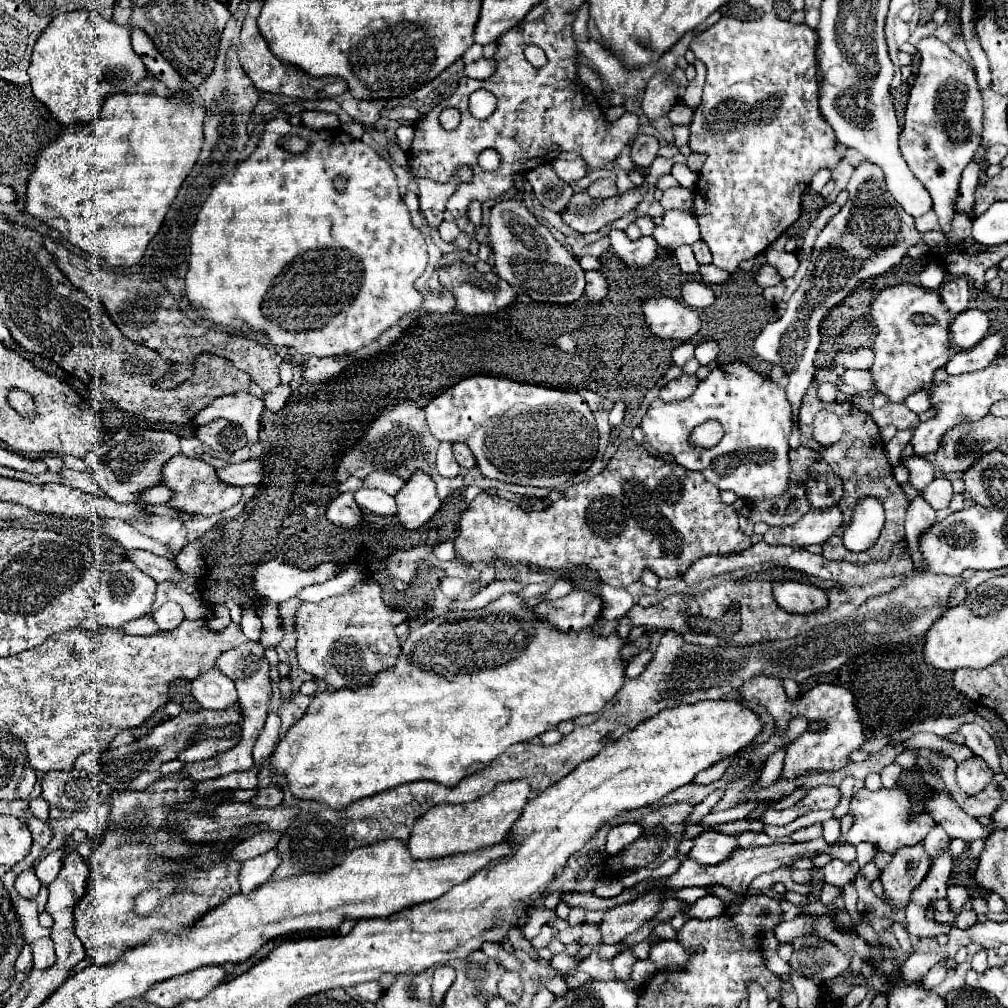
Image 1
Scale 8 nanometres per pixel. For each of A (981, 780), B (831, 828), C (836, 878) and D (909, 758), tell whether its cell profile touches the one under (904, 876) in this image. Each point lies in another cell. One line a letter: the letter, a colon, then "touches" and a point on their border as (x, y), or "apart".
A: apart
B: apart
C: apart
D: apart

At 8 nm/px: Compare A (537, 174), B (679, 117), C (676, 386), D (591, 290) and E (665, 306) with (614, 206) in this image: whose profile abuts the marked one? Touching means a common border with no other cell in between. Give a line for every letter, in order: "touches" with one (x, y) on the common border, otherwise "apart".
A: touches (567, 203)
B: apart
C: apart
D: apart
E: apart

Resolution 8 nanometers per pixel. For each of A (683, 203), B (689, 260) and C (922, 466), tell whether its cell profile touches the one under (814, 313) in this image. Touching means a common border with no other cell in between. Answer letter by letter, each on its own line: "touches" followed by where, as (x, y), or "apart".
A: apart
B: apart
C: apart

